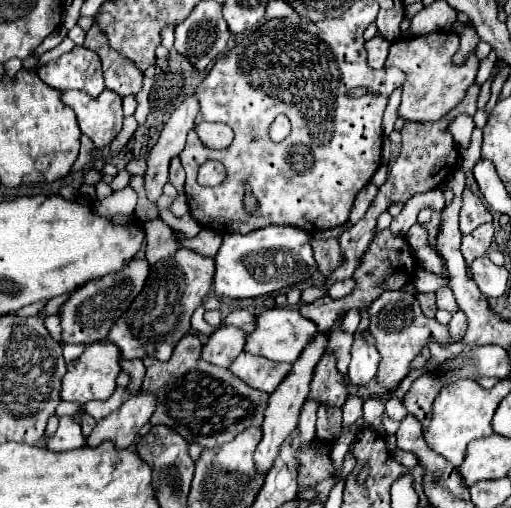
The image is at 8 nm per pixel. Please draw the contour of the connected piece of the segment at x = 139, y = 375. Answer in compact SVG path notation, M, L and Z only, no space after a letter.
M121 360L121 368L131 374L131 386L127 388L131 394L139 392L143 376L145 376L145 366L141 360Z

